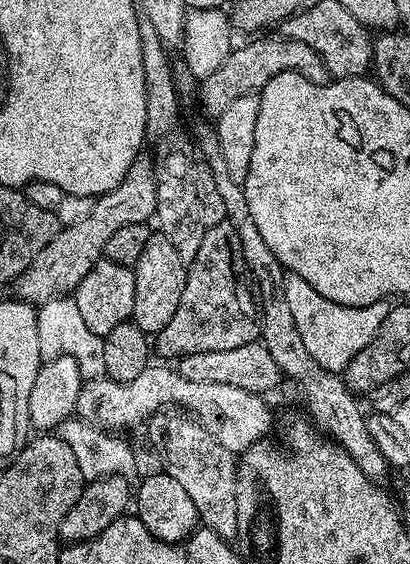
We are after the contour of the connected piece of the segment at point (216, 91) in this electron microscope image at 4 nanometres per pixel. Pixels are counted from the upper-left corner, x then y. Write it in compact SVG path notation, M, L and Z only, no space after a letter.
M257 37L254 38L257 39L254 43L245 43L242 47L241 44L234 46L229 52L227 61L223 61L223 65L219 65L219 69L215 69L211 77L200 80L201 103L210 111L210 116L222 115L227 105L231 105L231 101L236 101L238 97L260 92L261 88L267 85L267 81L271 81L271 77L284 71L298 71L303 77L316 83L330 82L331 76L327 65L323 65L319 53L311 49L311 45L303 45L303 41L284 37L265 38L269 37Z

